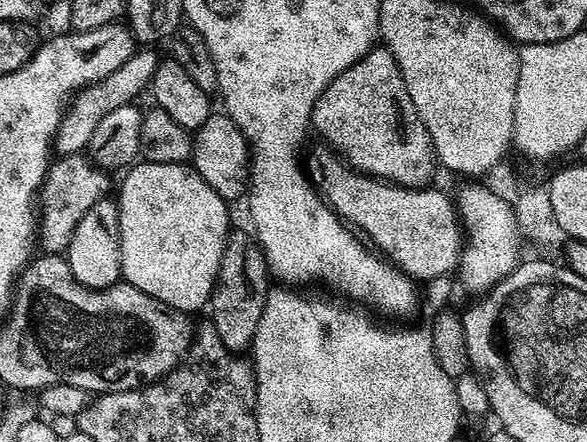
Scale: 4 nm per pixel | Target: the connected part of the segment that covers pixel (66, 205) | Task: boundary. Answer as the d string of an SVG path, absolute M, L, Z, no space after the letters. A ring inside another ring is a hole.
M60 154L48 168L47 178L43 187L43 198L46 199L45 221L41 223L41 245L49 253L66 252L69 241L73 237L73 229L89 209L102 199L108 198L113 191L111 179L106 170L94 158L86 159L86 154Z

